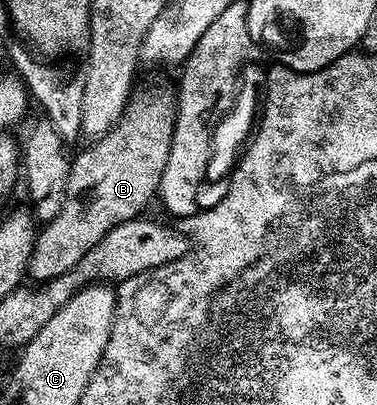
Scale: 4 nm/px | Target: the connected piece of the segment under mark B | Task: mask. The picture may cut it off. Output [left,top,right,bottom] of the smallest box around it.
[27,86,177,283]

